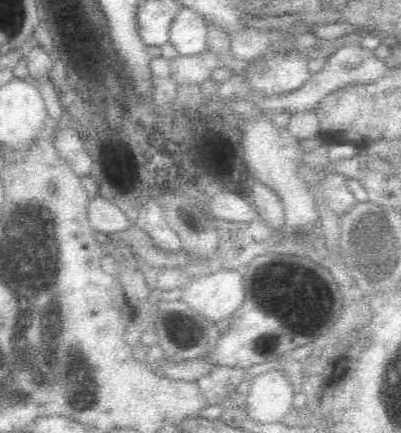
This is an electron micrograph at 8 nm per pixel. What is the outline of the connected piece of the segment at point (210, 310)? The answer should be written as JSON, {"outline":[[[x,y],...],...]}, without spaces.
{"outline":[[[219,271],[201,279],[193,279],[183,291],[183,301],[211,321],[229,317],[243,303],[243,299],[243,277],[235,271]]]}

